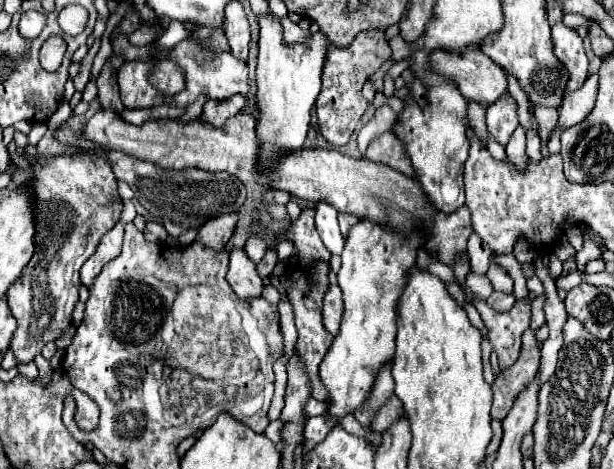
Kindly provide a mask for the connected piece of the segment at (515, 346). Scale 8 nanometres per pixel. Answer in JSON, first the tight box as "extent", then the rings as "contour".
{"extent":[477,300,531,368],"contour":[[[517,300],[511,310],[497,312],[487,306],[487,302],[477,302],[483,322],[489,330],[489,342],[499,354],[499,366],[507,368],[515,364],[521,350],[521,336],[531,322],[531,300]]]}

